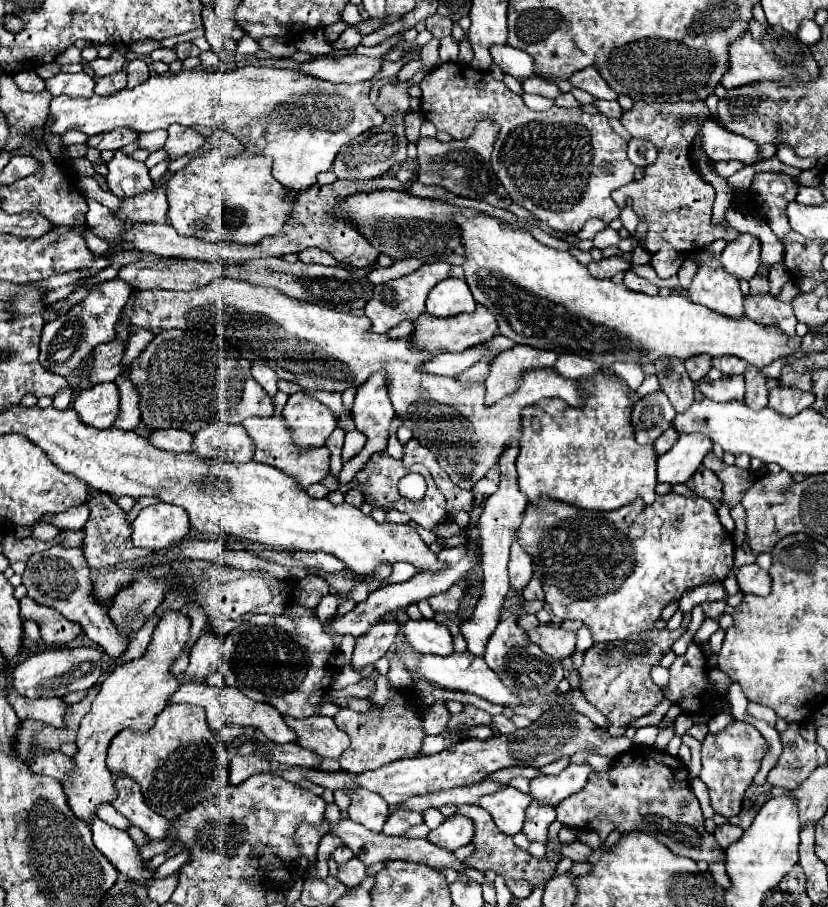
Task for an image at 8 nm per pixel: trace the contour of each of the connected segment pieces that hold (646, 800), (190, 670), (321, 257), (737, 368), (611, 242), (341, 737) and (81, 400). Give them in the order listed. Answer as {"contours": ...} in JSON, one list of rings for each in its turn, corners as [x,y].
{"contours":[[[[635,746],[615,758],[607,772],[591,772],[587,786],[557,806],[557,820],[563,826],[597,832],[601,842],[605,842],[613,830],[641,830],[657,838],[677,856],[709,864],[717,860],[723,862],[725,858],[725,852],[717,848],[713,834],[699,830],[705,828],[705,818],[699,800],[689,788],[687,766],[677,756],[653,746]]],[[[203,632],[201,638],[191,648],[189,658],[191,658],[189,666],[183,674],[189,680],[203,682],[209,674],[213,674],[217,670],[217,666],[221,662],[221,638],[211,632]]],[[[309,248],[309,250],[303,250],[303,252],[299,252],[299,260],[301,260],[301,262],[305,262],[305,264],[337,266],[337,260],[335,260],[331,254],[323,252],[323,250],[319,250],[319,248]]],[[[719,356],[719,358],[713,358],[713,366],[727,374],[727,376],[735,376],[735,374],[743,374],[747,370],[747,362],[743,362],[741,358],[735,358],[735,356]]],[[[605,228],[605,230],[597,232],[595,238],[593,238],[593,246],[597,250],[605,250],[605,248],[617,246],[617,244],[619,244],[619,234],[615,230],[611,230],[611,228]]],[[[309,716],[309,718],[285,718],[287,726],[291,726],[297,736],[299,744],[307,750],[315,750],[317,754],[323,754],[325,758],[337,760],[343,750],[349,746],[349,738],[339,726],[335,724],[333,718],[325,716]]],[[[113,382],[91,386],[91,388],[83,390],[73,400],[71,406],[87,426],[93,426],[99,430],[111,428],[119,414],[117,386]]]]}

